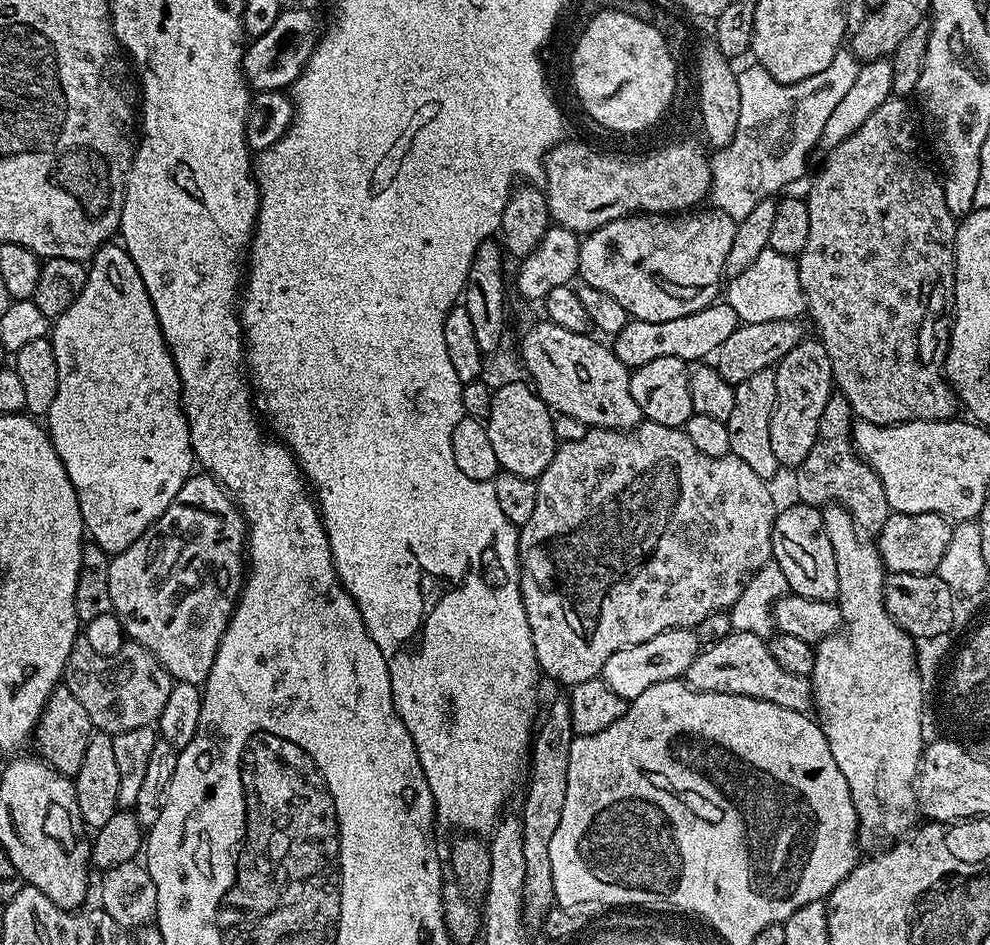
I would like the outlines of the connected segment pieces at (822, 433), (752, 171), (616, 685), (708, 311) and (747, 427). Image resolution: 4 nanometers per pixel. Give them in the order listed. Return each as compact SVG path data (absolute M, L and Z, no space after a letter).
M833 394L826 402L826 410L822 410L818 434L814 438L814 446L810 446L810 454L806 454L800 467L795 469L795 499L813 506L842 507L851 514L857 529L876 534L886 522L890 509L878 474L874 474L872 467L860 459L852 447L853 423L854 413L846 398Z
M841 48L826 70L800 82L782 84L757 64L742 68L736 76L741 95L738 128L731 142L710 156L713 205L738 222L759 201L775 197L778 190L796 181L806 168L806 156L819 145L822 127L831 111L842 102L857 78L859 65L849 49Z
M675 628L674 630L666 630L662 634L654 634L654 638L650 638L646 642L638 642L634 646L614 650L614 654L610 654L610 658L606 658L606 666L602 666L599 679L604 680L606 686L610 686L610 690L614 690L614 694L618 694L618 698L630 702L634 698L638 698L638 694L644 693L645 690L650 690L650 686L658 686L658 682L681 679L684 671L690 666L690 662L694 662L694 658L701 651L701 641L693 629Z
M713 302L711 304L707 304L705 308L698 310L694 314L686 314L682 318L670 318L670 322L646 322L645 320L629 319L628 325L624 327L624 329L620 331L620 333L611 341L610 347L613 354L615 354L615 356L620 359L620 361L623 362L629 370L635 370L641 368L642 366L646 366L646 362L654 362L654 358L678 358L679 360L683 360L685 362L704 362L715 354L715 352L722 346L722 342L726 342L726 338L730 338L730 334L734 334L734 330L739 328L740 325L741 320L738 314L731 309L730 305L725 302Z
M772 368L762 370L746 378L746 382L735 385L734 410L726 421L730 430L730 453L742 458L758 478L769 482L775 481L776 471L781 471L782 466L778 458L774 458L774 449L770 447L770 418L774 414L778 386L776 374Z

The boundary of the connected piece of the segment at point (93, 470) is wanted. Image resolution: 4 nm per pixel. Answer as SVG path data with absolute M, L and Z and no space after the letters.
M119 243L103 244L96 251L87 265L88 281L82 286L82 294L62 315L55 317L50 328L50 339L54 346L54 358L58 361L58 394L54 394L54 402L46 417L48 436L52 439L58 458L62 458L62 466L66 466L66 474L76 491L78 506L82 510L84 527L91 543L97 544L103 552L115 554L124 552L146 530L156 523L157 518L174 502L178 490L188 481L194 472L194 457L190 430L184 417L184 407L180 404L180 379L174 366L174 358L170 354L168 344L162 338L162 330L158 326L158 318L154 314L154 306L150 302L150 294L146 294L146 282L142 282L142 274L138 274L138 266L130 258L128 251Z

